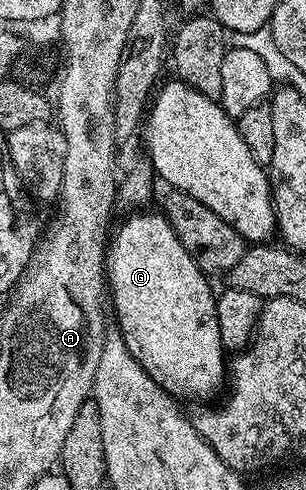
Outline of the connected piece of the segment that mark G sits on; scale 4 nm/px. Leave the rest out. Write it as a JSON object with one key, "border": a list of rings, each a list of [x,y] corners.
{"border":[[[137,211],[134,217],[129,217],[117,230],[112,230],[111,240],[108,242],[105,250],[105,262],[103,264],[103,273],[107,278],[107,293],[113,296],[113,309],[117,312],[117,321],[121,324],[119,336],[125,340],[127,351],[131,351],[133,358],[141,364],[147,371],[147,375],[151,375],[151,379],[155,379],[155,383],[160,385],[166,393],[174,398],[181,399],[185,397],[209,397],[217,388],[224,386],[227,381],[227,350],[221,344],[221,336],[219,335],[219,327],[217,326],[217,316],[215,315],[215,293],[209,290],[210,278],[201,272],[200,267],[193,262],[193,256],[183,247],[183,243],[179,243],[179,239],[175,235],[175,231],[171,227],[171,223],[165,218],[164,212],[145,213],[149,211]]]}

